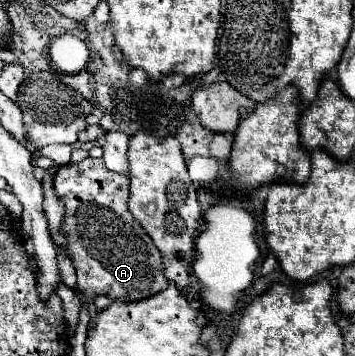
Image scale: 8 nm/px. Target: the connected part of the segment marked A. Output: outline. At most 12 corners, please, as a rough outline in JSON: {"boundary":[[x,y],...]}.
{"boundary":[[63,165],[53,187],[77,285],[105,309],[167,287],[127,175]]}

